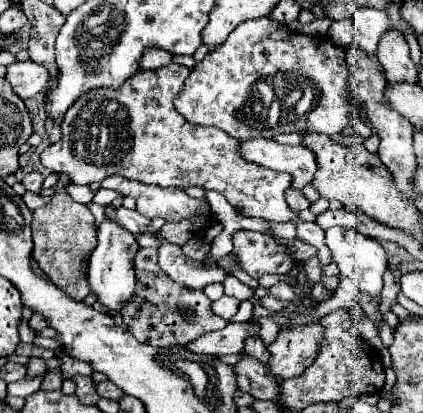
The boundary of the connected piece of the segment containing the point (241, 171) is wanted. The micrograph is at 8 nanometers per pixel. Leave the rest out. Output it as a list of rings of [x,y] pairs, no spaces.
[[[167,64],[159,70],[139,70],[133,78],[129,78],[119,90],[91,90],[81,96],[65,114],[61,122],[61,140],[53,142],[49,148],[41,152],[41,164],[51,172],[61,172],[71,178],[75,184],[91,184],[101,182],[107,176],[121,174],[129,180],[139,180],[145,184],[157,186],[177,186],[187,190],[189,186],[201,186],[207,190],[217,190],[223,194],[231,206],[243,216],[257,216],[273,222],[293,220],[297,224],[297,238],[309,242],[317,248],[317,258],[321,264],[331,262],[331,250],[325,244],[325,230],[315,222],[301,222],[295,212],[285,204],[285,190],[291,186],[293,176],[277,170],[269,170],[265,166],[257,166],[255,162],[247,162],[239,154],[241,142],[217,128],[205,128],[199,124],[191,124],[185,116],[181,116],[173,100],[181,94],[183,82],[189,76],[187,66]]]

